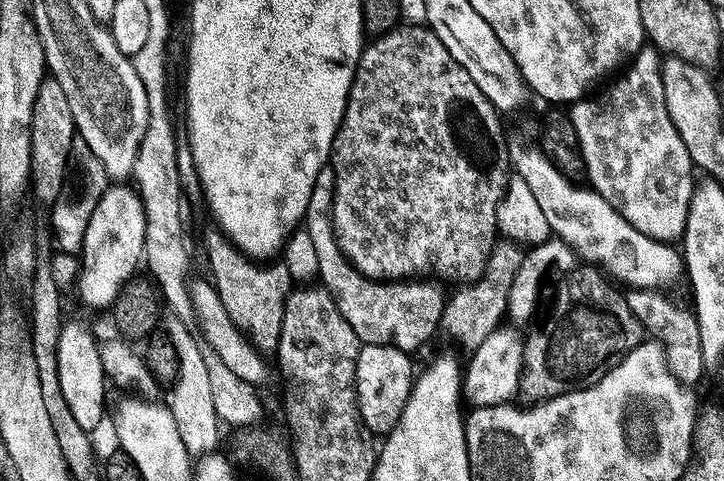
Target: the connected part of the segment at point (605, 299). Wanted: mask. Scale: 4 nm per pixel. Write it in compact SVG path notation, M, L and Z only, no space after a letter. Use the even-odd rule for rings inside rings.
M580 266L561 280L564 281L556 292L552 317L541 326L540 332L529 335L524 345L519 395L528 406L600 384L613 366L646 340L639 318L630 310L627 295L620 293L621 289L601 269Z

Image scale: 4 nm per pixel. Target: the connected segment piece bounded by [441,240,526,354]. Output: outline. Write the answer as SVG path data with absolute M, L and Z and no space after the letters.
M504 240L497 243L483 278L473 284L459 287L453 298L451 295L447 301L441 329L450 333L466 353L473 354L478 351L489 336L503 325L508 313L510 289L525 255L525 251L513 241Z

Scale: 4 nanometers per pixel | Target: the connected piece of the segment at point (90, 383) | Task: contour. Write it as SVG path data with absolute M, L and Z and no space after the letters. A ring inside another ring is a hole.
M65 323L61 330L60 353L58 354L58 378L61 379L62 395L74 414L78 426L89 434L104 420L104 395L110 389L109 381L104 375L100 345L95 331L84 324Z

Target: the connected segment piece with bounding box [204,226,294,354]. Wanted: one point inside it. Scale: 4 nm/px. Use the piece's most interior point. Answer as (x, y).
(255, 295)

